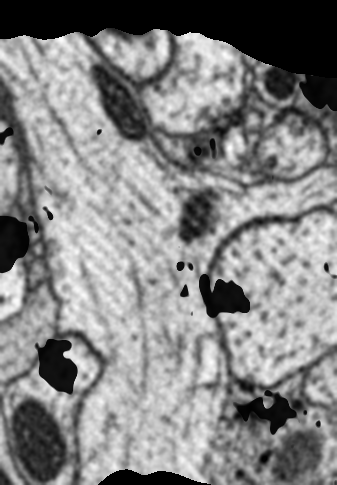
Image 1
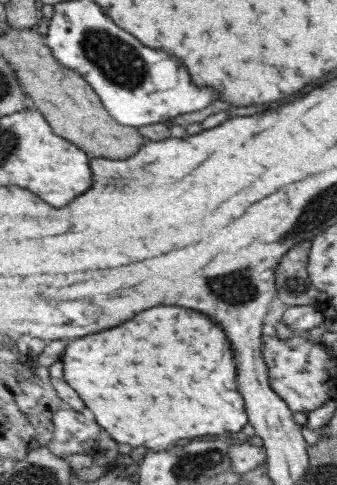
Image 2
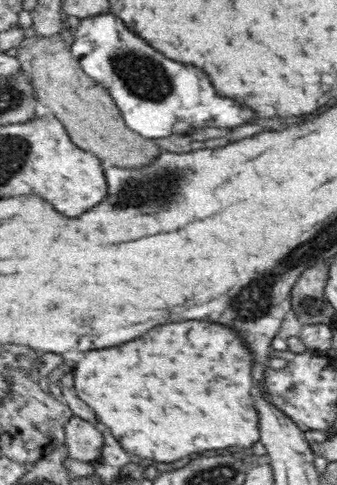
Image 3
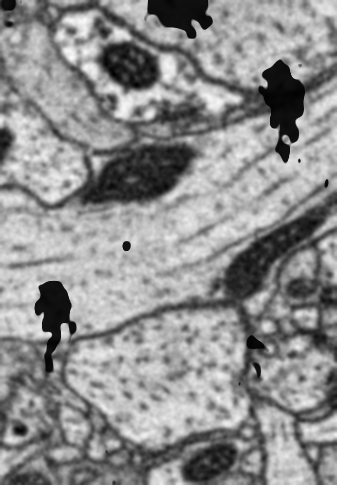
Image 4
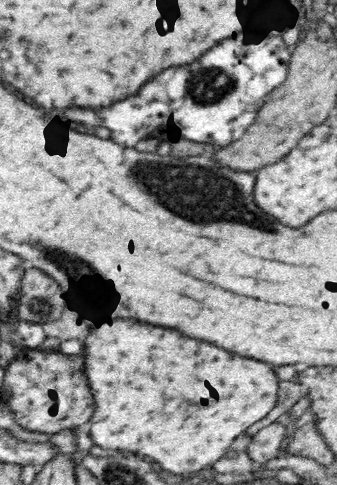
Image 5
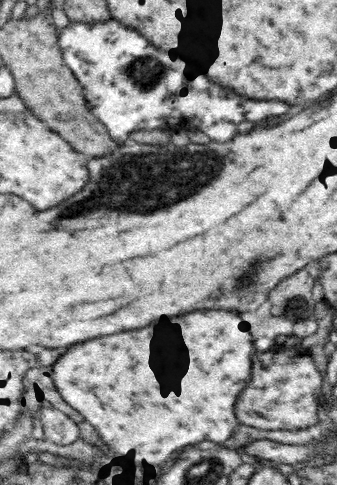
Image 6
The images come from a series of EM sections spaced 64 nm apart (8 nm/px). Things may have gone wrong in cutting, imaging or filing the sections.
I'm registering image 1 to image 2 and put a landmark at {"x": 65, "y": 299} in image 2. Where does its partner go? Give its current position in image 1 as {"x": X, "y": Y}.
{"x": 193, "y": 377}

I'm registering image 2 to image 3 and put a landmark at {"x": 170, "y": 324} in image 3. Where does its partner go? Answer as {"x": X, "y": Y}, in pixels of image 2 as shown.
{"x": 157, "y": 310}

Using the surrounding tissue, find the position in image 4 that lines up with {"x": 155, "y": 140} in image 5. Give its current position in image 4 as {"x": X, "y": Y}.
{"x": 189, "y": 120}

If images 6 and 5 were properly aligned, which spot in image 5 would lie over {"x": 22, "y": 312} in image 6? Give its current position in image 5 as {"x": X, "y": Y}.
{"x": 311, "y": 330}

